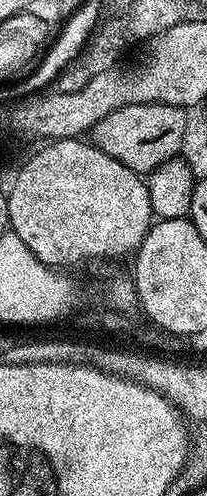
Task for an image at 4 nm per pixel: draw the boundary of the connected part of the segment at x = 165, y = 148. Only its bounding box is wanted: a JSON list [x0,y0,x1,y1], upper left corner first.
[91,103,186,177]

